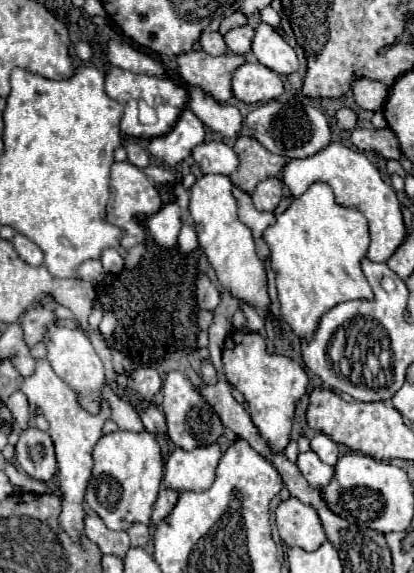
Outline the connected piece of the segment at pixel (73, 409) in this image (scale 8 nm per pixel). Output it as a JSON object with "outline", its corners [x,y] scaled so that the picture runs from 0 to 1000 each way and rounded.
{"outline":[[[89,627],[85,654],[65,658],[51,672],[51,682],[65,689],[70,703],[80,703],[118,735],[118,756],[133,773],[138,808],[143,808],[143,853],[147,853],[147,895],[143,895],[143,923],[167,930],[181,948],[196,948],[200,937],[200,906],[205,906],[205,857],[220,836],[225,815],[225,780],[249,763],[249,742],[268,731],[268,710],[249,700],[249,717],[239,724],[210,724],[200,710],[191,710],[191,693],[162,668],[152,668],[123,644],[109,627]]]}

